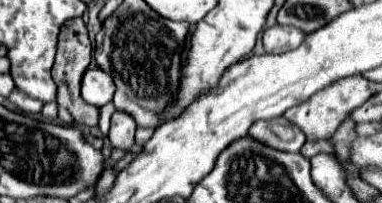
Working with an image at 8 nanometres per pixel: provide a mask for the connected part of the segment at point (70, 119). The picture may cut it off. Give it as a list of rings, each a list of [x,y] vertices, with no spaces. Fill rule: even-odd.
[[[83,18],[67,20],[59,30],[59,42],[57,42],[57,56],[53,64],[53,80],[57,82],[57,104],[59,104],[59,120],[69,126],[97,126],[99,122],[99,110],[95,106],[89,106],[79,92],[81,78],[91,62],[91,42],[87,36],[87,28]]]

